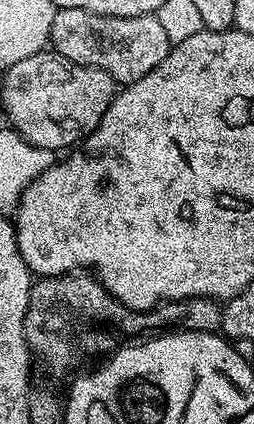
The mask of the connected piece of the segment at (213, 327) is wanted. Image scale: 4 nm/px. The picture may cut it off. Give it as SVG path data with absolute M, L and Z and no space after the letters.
M72 273L69 275L48 275L39 277L31 284L31 300L25 313L25 341L32 356L39 359L55 375L78 372L82 363L90 359L107 357L116 350L115 331L131 337L143 337L148 333L170 333L176 329L196 331L197 333L218 332L223 326L223 307L214 299L172 299L160 303L149 311L131 311L100 285L98 278L91 273Z

